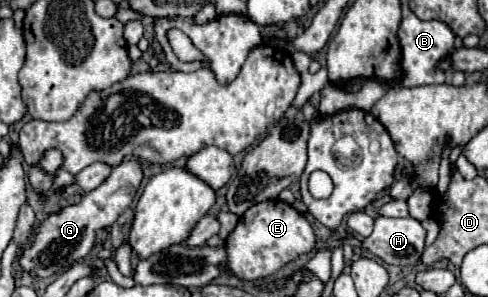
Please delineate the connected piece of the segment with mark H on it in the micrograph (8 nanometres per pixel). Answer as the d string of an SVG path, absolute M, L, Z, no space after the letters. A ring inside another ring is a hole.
M378 217L372 233L362 239L360 249L388 265L414 267L424 253L424 237L426 229L412 217Z

